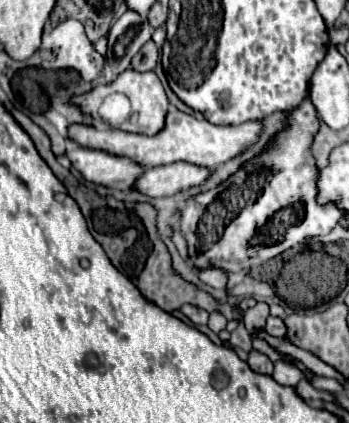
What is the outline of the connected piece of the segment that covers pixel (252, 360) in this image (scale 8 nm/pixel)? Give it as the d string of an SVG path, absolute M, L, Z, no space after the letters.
M252 349L252 351L248 353L248 365L250 365L254 371L266 373L266 375L272 375L272 369L274 369L272 361L270 361L264 353L260 353L260 351L256 351L256 349Z

